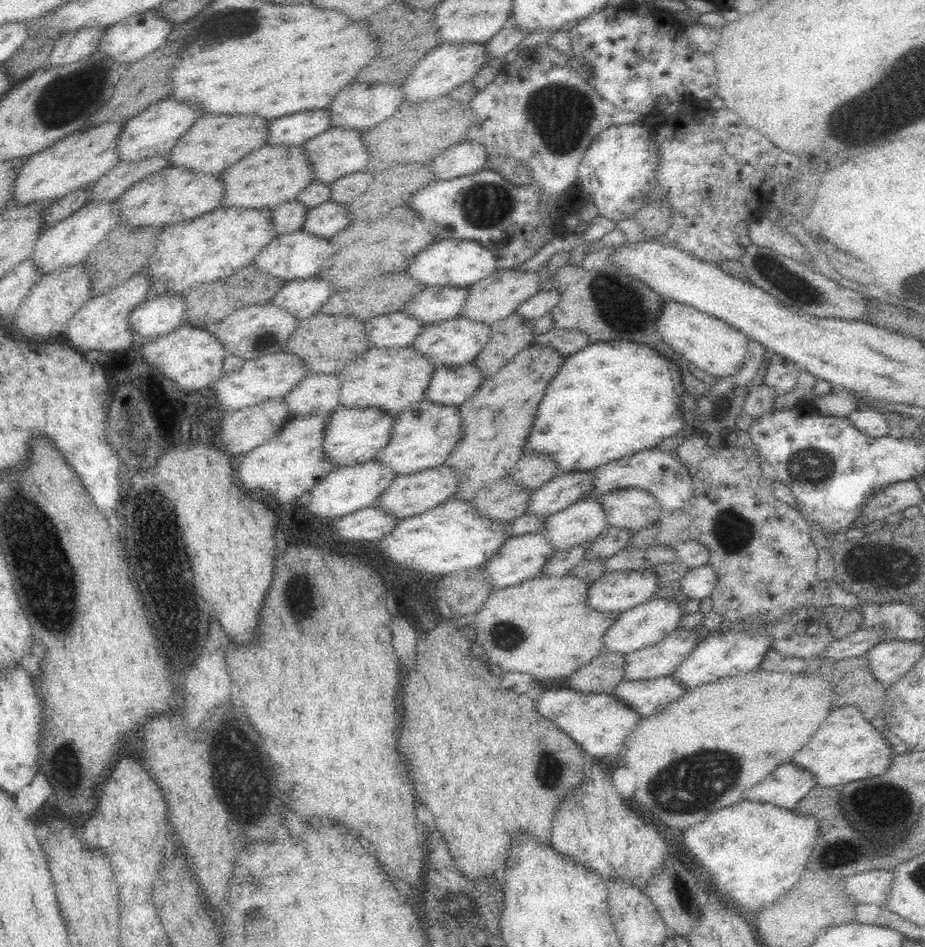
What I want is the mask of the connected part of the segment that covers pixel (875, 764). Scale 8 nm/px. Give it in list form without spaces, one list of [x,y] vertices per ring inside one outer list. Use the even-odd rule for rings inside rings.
[[[845,706],[844,708],[838,708],[838,710],[832,710],[828,714],[826,722],[818,728],[818,732],[810,738],[810,742],[792,758],[792,762],[798,768],[804,768],[804,770],[814,774],[815,786],[838,788],[856,780],[864,780],[864,778],[872,778],[884,774],[894,756],[890,746],[891,744],[882,737],[882,734],[874,728],[870,721],[866,722],[858,707]]]

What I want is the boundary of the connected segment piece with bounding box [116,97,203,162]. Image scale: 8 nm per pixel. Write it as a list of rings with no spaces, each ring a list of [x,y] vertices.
[[[170,97],[151,104],[146,110],[140,111],[138,116],[124,123],[119,138],[116,138],[118,160],[134,162],[168,155],[176,141],[184,136],[188,128],[200,120],[202,115],[202,111],[196,110],[196,107],[190,107],[188,103],[180,103]]]

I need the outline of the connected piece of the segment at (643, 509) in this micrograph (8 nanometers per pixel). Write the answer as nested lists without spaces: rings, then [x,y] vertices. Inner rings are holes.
[[[640,488],[615,489],[604,494],[598,503],[604,509],[606,526],[631,533],[655,523],[663,511],[658,499]]]

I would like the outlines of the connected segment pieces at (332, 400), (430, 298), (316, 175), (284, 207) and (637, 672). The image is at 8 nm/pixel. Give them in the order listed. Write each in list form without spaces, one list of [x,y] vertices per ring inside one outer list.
[[[310,373],[284,396],[289,419],[305,417],[317,412],[331,412],[340,398],[338,373]]]
[[[424,287],[400,308],[402,313],[422,321],[425,326],[460,317],[469,287]]]
[[[330,127],[318,136],[308,139],[303,145],[308,165],[312,167],[312,180],[328,184],[343,176],[365,171],[370,155],[362,143],[362,135],[356,130]]]
[[[296,199],[281,202],[278,206],[270,209],[270,223],[272,223],[272,229],[276,236],[300,231],[308,209],[304,203]]]
[[[678,627],[660,642],[624,656],[624,681],[650,680],[668,676],[696,648],[701,638],[697,629]]]

